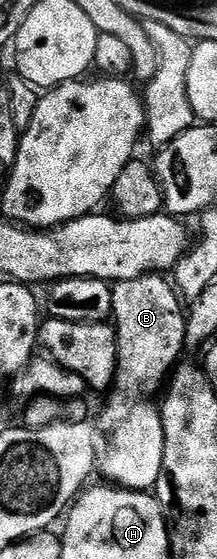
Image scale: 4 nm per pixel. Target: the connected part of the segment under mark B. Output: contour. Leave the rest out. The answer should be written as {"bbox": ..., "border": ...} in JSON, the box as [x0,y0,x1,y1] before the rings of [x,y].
{"bbox":[99,273,187,493],"border":[[[161,273],[115,283],[112,289],[111,319],[117,329],[117,377],[107,395],[109,404],[105,407],[104,427],[107,446],[99,471],[109,478],[106,480],[110,484],[126,487],[128,491],[149,493],[163,478],[165,452],[161,412],[152,399],[157,390],[159,395],[166,386],[171,372],[178,366],[177,358],[186,350],[187,311],[181,308],[183,299],[176,286]]]}

